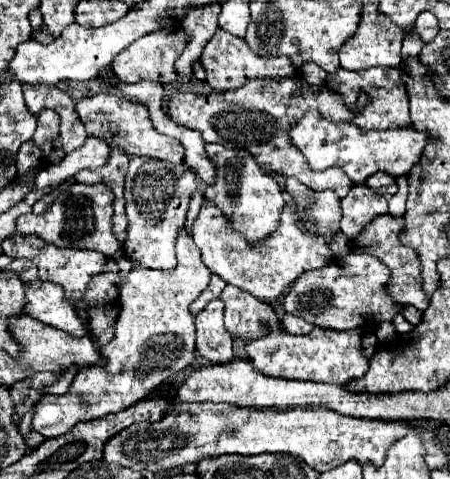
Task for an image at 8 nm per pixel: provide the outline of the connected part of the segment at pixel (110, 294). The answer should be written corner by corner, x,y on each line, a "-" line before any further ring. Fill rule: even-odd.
110,259
110,269
100,273
90,281
90,289
86,291
86,301
90,301
92,315
92,335
100,337
100,345
106,345
114,333
114,323
120,313
118,301
118,267
114,259

